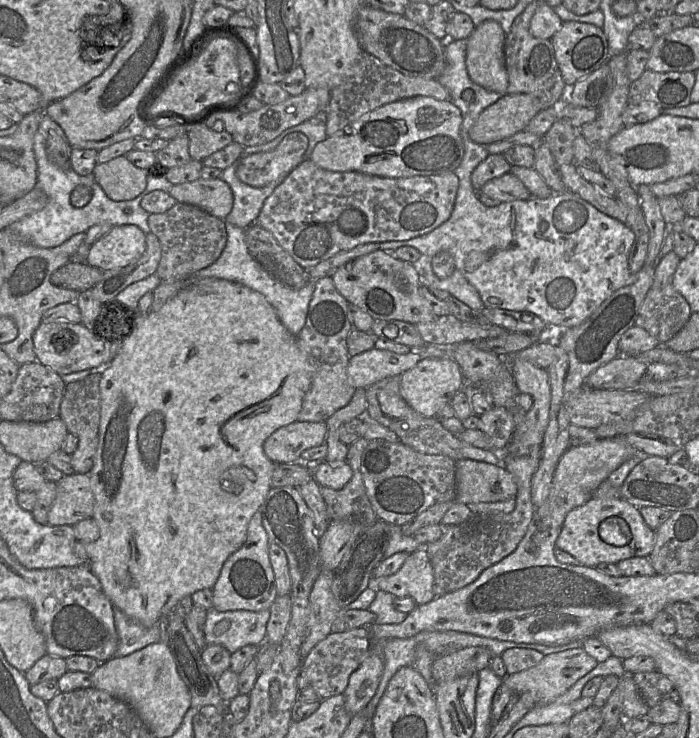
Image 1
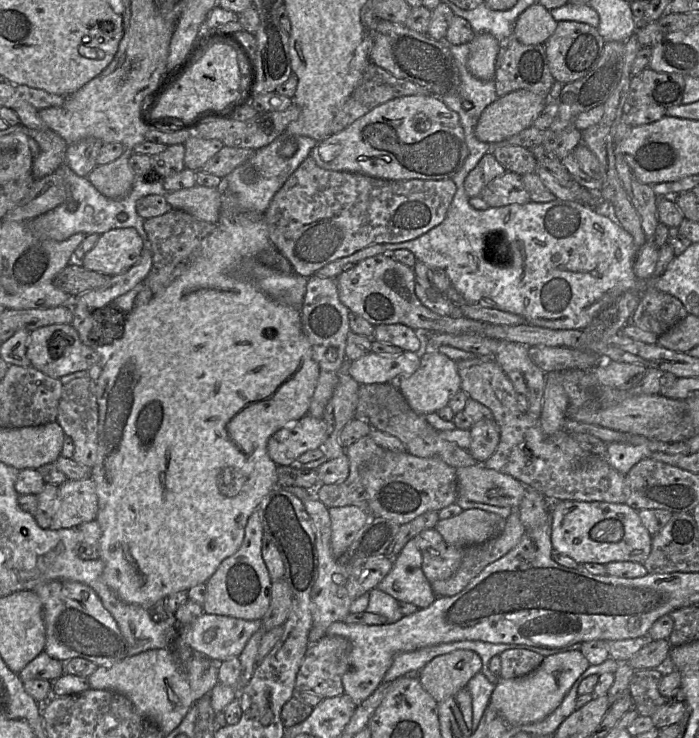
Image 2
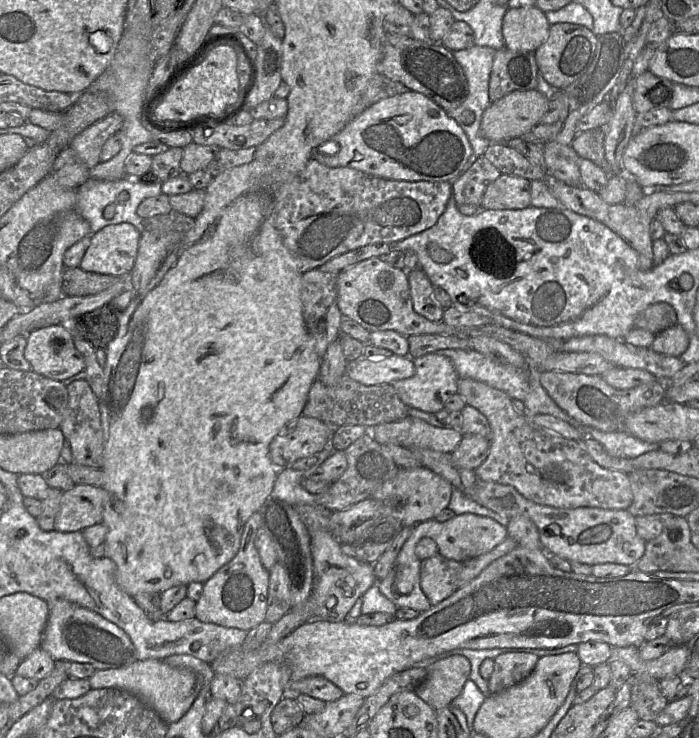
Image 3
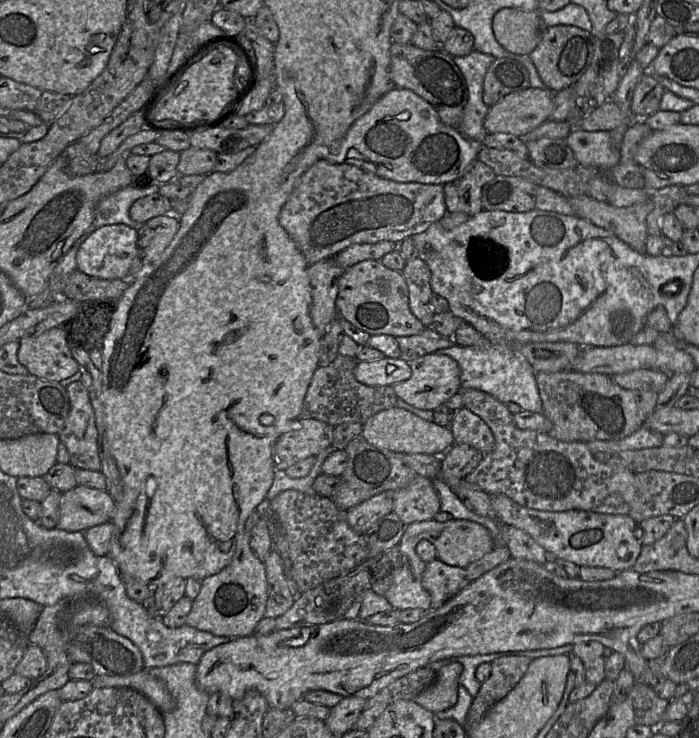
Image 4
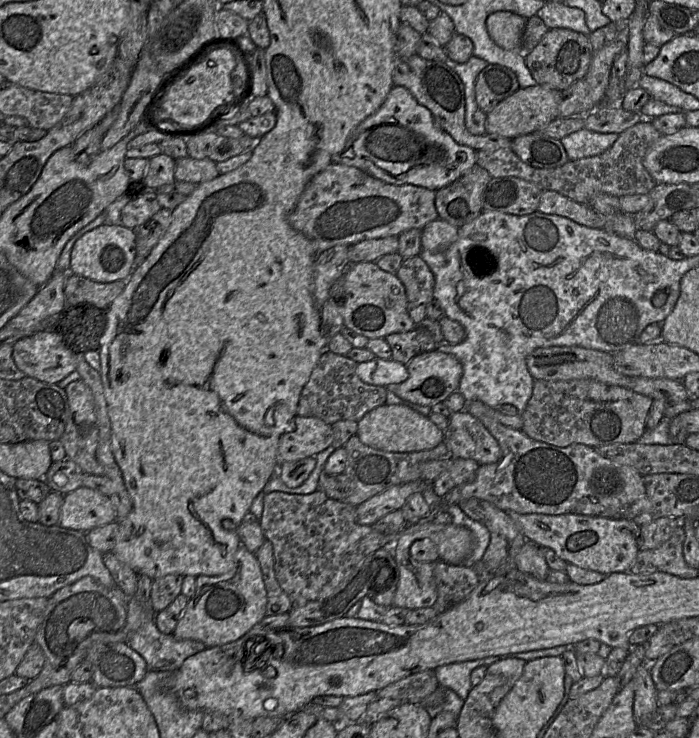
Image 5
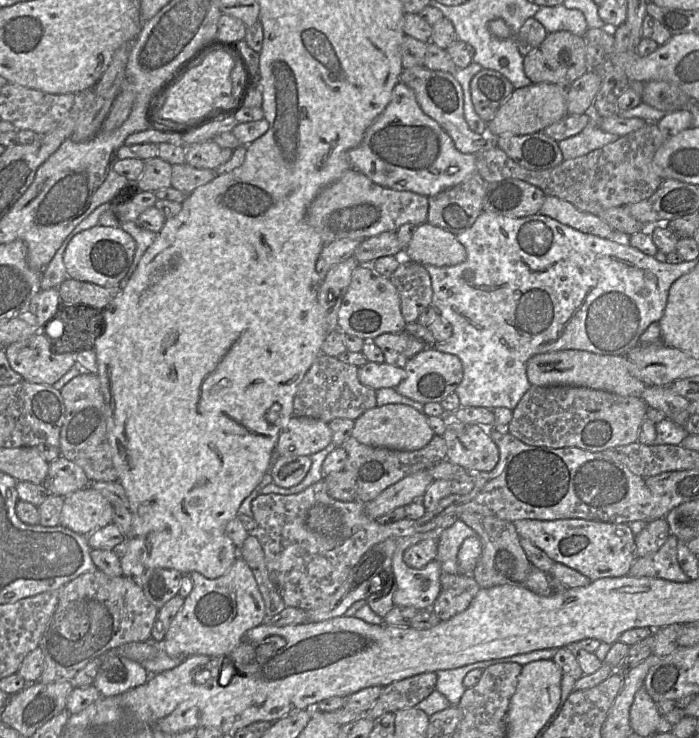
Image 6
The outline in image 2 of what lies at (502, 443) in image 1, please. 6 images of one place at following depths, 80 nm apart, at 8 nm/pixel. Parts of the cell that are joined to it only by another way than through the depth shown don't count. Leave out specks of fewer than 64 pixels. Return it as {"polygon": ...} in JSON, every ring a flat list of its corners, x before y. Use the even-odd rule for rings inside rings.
{"polygon":[[486,418,470,428,471,443,468,452,477,463,484,463,496,450,500,429,494,419]]}

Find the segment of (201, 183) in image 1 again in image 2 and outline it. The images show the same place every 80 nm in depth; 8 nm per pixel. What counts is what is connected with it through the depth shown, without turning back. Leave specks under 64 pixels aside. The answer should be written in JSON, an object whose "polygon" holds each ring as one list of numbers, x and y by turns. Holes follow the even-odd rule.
{"polygon":[[195,185,188,189,168,192,165,197,172,209,215,224,220,214,223,191,221,188]]}

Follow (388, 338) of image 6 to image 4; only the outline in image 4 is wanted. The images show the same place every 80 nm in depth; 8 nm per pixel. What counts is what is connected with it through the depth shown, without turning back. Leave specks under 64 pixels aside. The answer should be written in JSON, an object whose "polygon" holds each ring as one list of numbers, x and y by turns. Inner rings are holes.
{"polygon":[[429,327,420,334,399,336,396,340,401,351,400,358,407,362,455,344,452,338,441,336]]}

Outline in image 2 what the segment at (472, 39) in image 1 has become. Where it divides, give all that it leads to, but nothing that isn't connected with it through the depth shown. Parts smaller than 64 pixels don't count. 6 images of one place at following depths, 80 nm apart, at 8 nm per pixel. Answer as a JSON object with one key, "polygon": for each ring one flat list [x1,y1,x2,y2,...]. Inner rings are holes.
{"polygon":[[482,33,476,35,469,44,467,66,470,73,479,80,494,81,499,41,490,33]]}

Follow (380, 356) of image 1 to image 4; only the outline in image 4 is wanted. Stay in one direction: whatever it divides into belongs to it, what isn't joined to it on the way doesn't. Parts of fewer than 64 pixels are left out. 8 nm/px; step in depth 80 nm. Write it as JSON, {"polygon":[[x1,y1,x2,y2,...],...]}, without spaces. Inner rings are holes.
{"polygon":[[383,357,370,361,358,361,354,376,368,386,387,386,411,377,409,362,399,358]]}

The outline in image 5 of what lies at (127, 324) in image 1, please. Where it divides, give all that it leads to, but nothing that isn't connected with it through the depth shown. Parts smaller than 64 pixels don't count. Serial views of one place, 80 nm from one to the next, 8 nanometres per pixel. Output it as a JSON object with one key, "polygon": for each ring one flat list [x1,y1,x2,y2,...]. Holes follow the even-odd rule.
{"polygon":[[91,303,66,306,55,325,67,346,75,354,99,351,100,338,107,325,107,309]]}

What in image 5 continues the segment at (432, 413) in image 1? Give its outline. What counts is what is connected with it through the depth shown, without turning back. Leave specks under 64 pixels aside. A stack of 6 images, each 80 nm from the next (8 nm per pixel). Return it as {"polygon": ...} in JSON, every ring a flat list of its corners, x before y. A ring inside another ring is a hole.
{"polygon":[[438,350,421,353,407,364,408,378,400,384,386,386,400,398,423,406,433,406,443,402,456,392,463,375,461,362,453,355]]}

